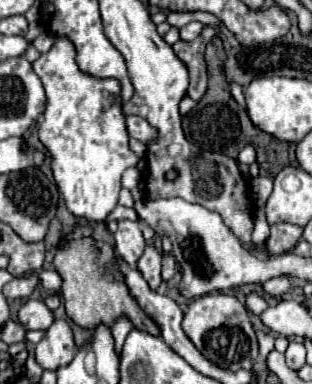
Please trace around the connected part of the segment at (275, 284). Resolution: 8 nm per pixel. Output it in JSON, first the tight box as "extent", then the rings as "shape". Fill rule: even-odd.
{"extent":[262,276,290,296],"shape":[[[280,276],[280,278],[272,278],[268,282],[262,284],[262,290],[270,296],[282,296],[290,290],[290,280],[286,276]]]}

